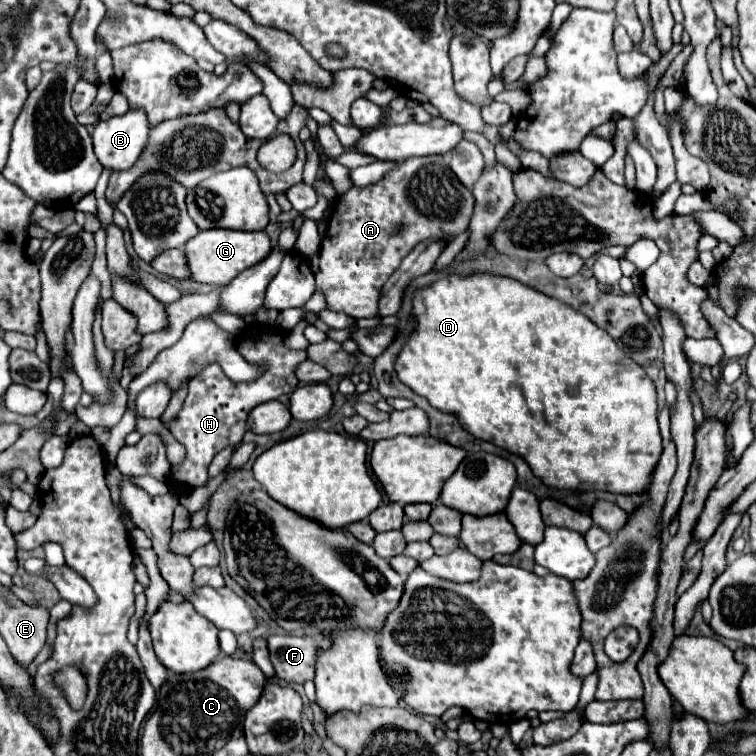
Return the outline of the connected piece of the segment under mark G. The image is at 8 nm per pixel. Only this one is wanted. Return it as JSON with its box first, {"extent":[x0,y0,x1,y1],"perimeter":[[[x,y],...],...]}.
{"extent":[184,228,272,286],"perimeter":[[[224,228],[202,230],[194,238],[190,238],[184,246],[190,278],[202,284],[216,284],[216,286],[230,284],[242,270],[264,260],[270,250],[272,242],[266,232],[242,232],[242,230],[224,230]]]}

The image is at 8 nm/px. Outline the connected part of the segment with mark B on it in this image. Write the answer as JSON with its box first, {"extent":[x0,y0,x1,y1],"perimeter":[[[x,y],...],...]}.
{"extent":[92,110,148,172],"perimeter":[[[128,110],[124,116],[98,122],[92,132],[94,154],[110,172],[134,166],[148,142],[148,120],[142,110]]]}

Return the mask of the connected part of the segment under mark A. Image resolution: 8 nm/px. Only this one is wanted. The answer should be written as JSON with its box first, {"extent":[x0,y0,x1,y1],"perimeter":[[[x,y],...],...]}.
{"extent":[316,154,472,320],"perimeter":[[[438,154],[410,158],[406,162],[400,162],[398,168],[394,168],[394,172],[388,172],[388,176],[384,176],[384,180],[376,184],[364,188],[350,188],[346,194],[338,196],[332,208],[332,216],[328,220],[326,238],[320,244],[320,270],[316,272],[316,286],[326,294],[328,310],[344,312],[354,320],[378,316],[382,286],[396,272],[402,258],[408,256],[408,252],[424,240],[454,240],[468,228],[472,214],[472,192],[448,168],[444,156]]]}

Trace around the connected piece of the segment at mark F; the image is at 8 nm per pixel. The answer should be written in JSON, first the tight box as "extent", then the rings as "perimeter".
{"extent":[268,632,332,684],"perimeter":[[[322,632],[304,636],[270,636],[268,650],[278,678],[304,684],[316,676],[316,658],[328,650],[332,640]]]}

